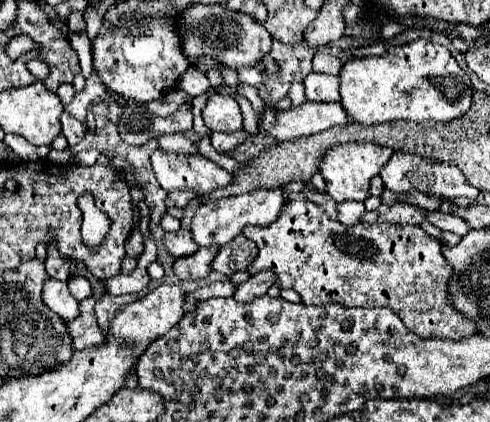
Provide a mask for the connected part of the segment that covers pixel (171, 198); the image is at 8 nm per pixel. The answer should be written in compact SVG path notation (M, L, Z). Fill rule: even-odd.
M180 190L180 192L172 192L166 196L166 204L168 206L178 206L178 208L184 208L188 204L188 200L196 198L196 194L188 192L188 190Z

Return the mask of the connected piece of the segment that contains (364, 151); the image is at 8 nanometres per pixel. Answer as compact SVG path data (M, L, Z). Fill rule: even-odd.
M348 142L348 144L336 144L332 148L324 150L322 162L318 164L318 170L326 182L326 194L330 194L336 202L344 200L366 200L370 196L370 180L380 174L388 158L394 154L392 148L384 148L370 142Z

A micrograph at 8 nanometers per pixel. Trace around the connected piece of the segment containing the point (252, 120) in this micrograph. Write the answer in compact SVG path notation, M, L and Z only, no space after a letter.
M234 93L232 96L239 104L243 116L243 127L250 134L250 138L259 134L257 125L258 116L252 108L251 103L242 95Z

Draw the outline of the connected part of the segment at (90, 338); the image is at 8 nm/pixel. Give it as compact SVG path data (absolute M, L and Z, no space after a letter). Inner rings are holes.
M97 278L89 280L93 294L80 302L80 314L68 322L68 334L72 338L74 350L84 350L90 346L104 344L104 332L100 330L94 313L95 304L100 296L106 294L104 284Z

